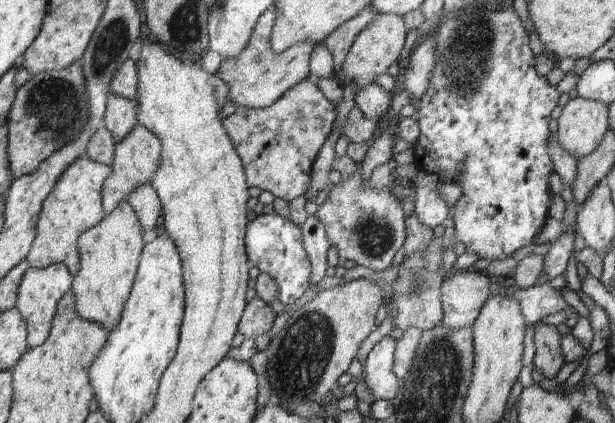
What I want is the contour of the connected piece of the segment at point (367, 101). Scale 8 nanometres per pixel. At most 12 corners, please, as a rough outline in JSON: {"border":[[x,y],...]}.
{"border":[[375,82],[355,95],[373,121],[391,113],[391,96]]}

